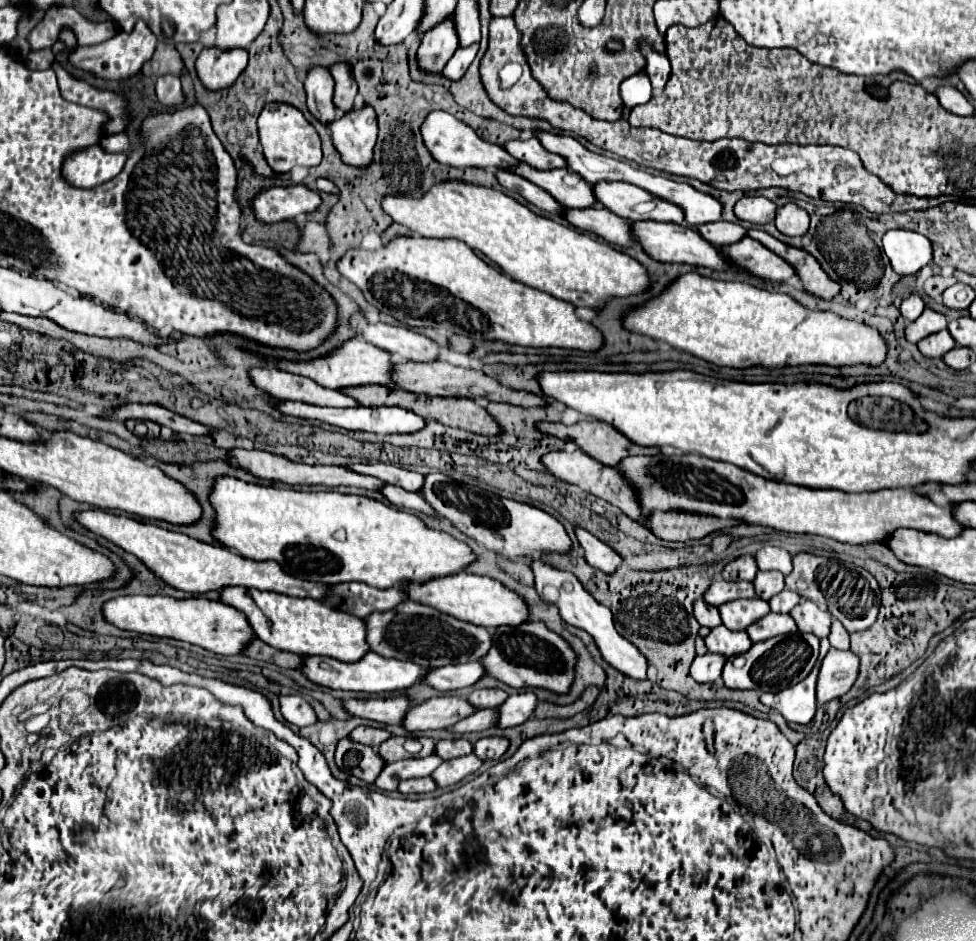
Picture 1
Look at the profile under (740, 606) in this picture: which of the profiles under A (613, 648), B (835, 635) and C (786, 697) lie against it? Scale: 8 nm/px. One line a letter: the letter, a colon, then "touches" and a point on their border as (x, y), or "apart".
A: apart
B: apart
C: apart

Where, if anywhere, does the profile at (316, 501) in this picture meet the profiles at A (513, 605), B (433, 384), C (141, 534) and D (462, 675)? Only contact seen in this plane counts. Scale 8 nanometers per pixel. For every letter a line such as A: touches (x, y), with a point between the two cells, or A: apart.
A: touches (434, 578)
B: apart
C: touches (275, 562)
D: apart

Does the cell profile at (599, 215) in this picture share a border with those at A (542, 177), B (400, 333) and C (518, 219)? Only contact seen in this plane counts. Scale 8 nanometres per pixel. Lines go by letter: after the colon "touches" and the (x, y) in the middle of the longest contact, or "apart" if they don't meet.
A: touches (579, 207)
B: apart
C: touches (578, 229)

